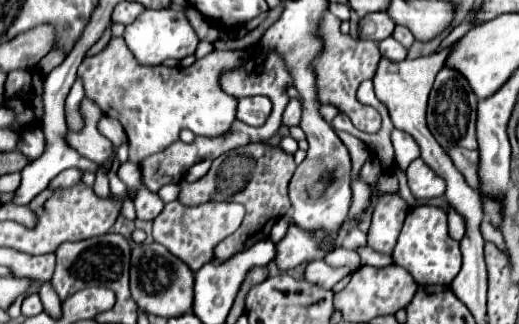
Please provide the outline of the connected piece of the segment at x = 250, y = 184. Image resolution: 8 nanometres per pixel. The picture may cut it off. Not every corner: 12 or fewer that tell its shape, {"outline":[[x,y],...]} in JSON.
{"outline":[[249,143],[215,159],[179,201],[233,199],[243,225],[215,247],[225,261],[267,239],[289,211],[295,167],[281,147]]}

